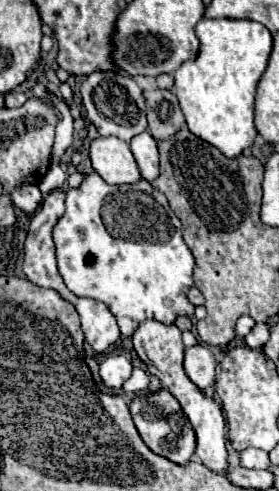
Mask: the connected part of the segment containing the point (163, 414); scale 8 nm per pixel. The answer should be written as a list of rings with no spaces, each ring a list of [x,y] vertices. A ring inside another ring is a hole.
[[[160,390],[158,394],[156,392],[140,394],[130,402],[128,408],[130,408],[132,420],[134,420],[140,436],[142,436],[142,440],[146,442],[146,446],[154,454],[164,456],[170,462],[180,464],[180,466],[190,462],[190,456],[194,454],[194,448],[196,448],[196,436],[194,436],[192,424],[188,422],[186,414],[180,410],[178,400],[168,390]]]

